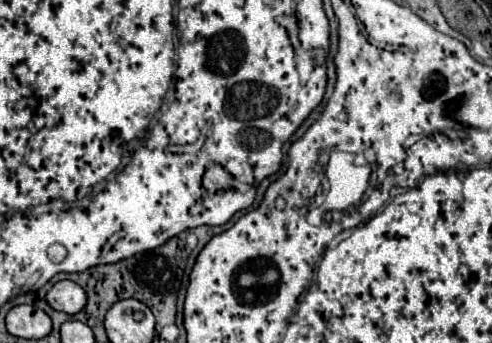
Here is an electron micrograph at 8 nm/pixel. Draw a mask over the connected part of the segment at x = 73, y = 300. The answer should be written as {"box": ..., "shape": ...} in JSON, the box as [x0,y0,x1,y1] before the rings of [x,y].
{"box":[47,281,87,315],"shape":[[[59,281],[55,283],[49,293],[47,293],[47,303],[57,309],[57,311],[63,311],[67,315],[75,315],[79,313],[85,303],[87,303],[87,295],[85,291],[73,283],[73,281]]]}

